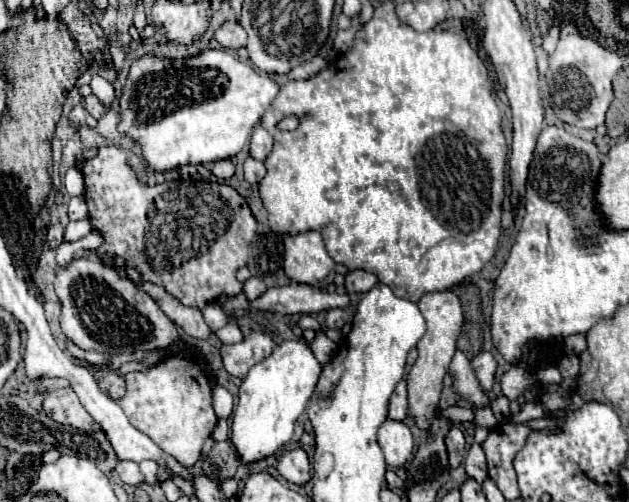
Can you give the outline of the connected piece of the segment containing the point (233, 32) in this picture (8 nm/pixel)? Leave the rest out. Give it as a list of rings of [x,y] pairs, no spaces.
[[[227,20],[217,32],[215,32],[215,40],[225,46],[225,48],[241,48],[247,44],[247,32],[243,30],[243,26],[237,20]]]

